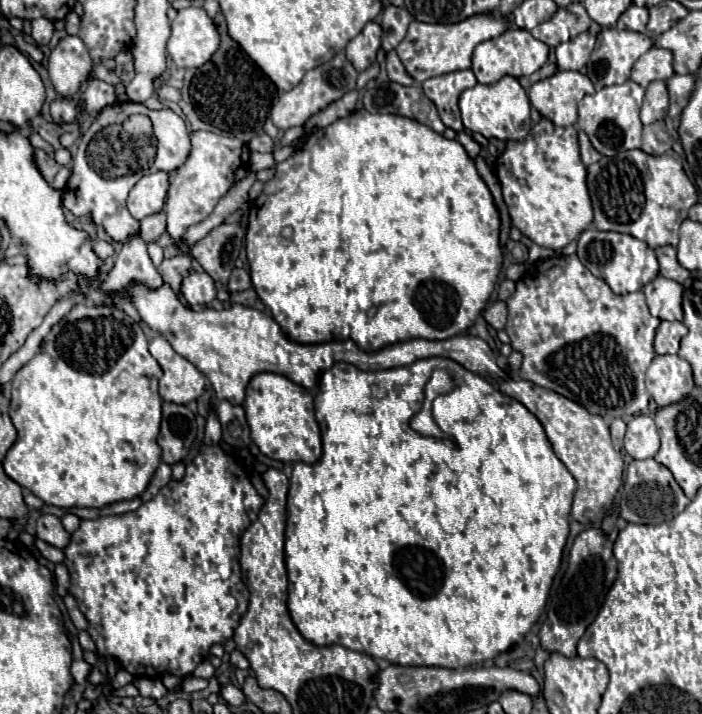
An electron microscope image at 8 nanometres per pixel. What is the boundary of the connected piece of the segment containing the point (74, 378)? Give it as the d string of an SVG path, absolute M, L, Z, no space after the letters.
M76 304L58 324L54 324L48 338L44 338L40 352L16 372L16 376L10 384L10 418L18 430L18 440L14 442L14 446L8 450L8 454L4 458L6 474L14 482L18 482L22 488L26 488L34 496L42 498L42 502L60 506L60 508L72 508L72 506L102 508L106 504L114 504L120 500L130 500L130 498L140 496L146 490L152 474L156 472L156 468L160 464L160 448L156 444L160 420L162 420L162 398L158 394L160 376L162 376L162 368L148 352L148 340L146 340L142 328L136 322L132 322L132 318L128 318L118 308Z

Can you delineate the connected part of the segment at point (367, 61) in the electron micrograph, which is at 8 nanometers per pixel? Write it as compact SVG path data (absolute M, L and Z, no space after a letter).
M368 22L364 30L346 44L346 56L356 68L356 72L366 70L376 60L376 52L380 48L382 28L378 22Z

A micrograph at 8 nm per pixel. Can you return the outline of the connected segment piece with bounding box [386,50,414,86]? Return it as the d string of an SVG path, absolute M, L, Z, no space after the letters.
M390 50L390 52L386 54L386 70L388 70L388 76L390 76L392 82L406 84L406 86L414 84L414 80L406 74L406 70L404 70L404 66L402 66L396 50Z

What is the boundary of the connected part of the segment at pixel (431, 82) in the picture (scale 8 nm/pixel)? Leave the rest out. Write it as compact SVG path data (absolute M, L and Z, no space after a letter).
M460 70L460 72L450 72L442 76L428 78L422 82L424 94L436 104L436 110L440 114L440 120L456 130L462 132L464 124L460 120L460 110L458 110L458 96L466 90L476 86L476 76L472 70Z

